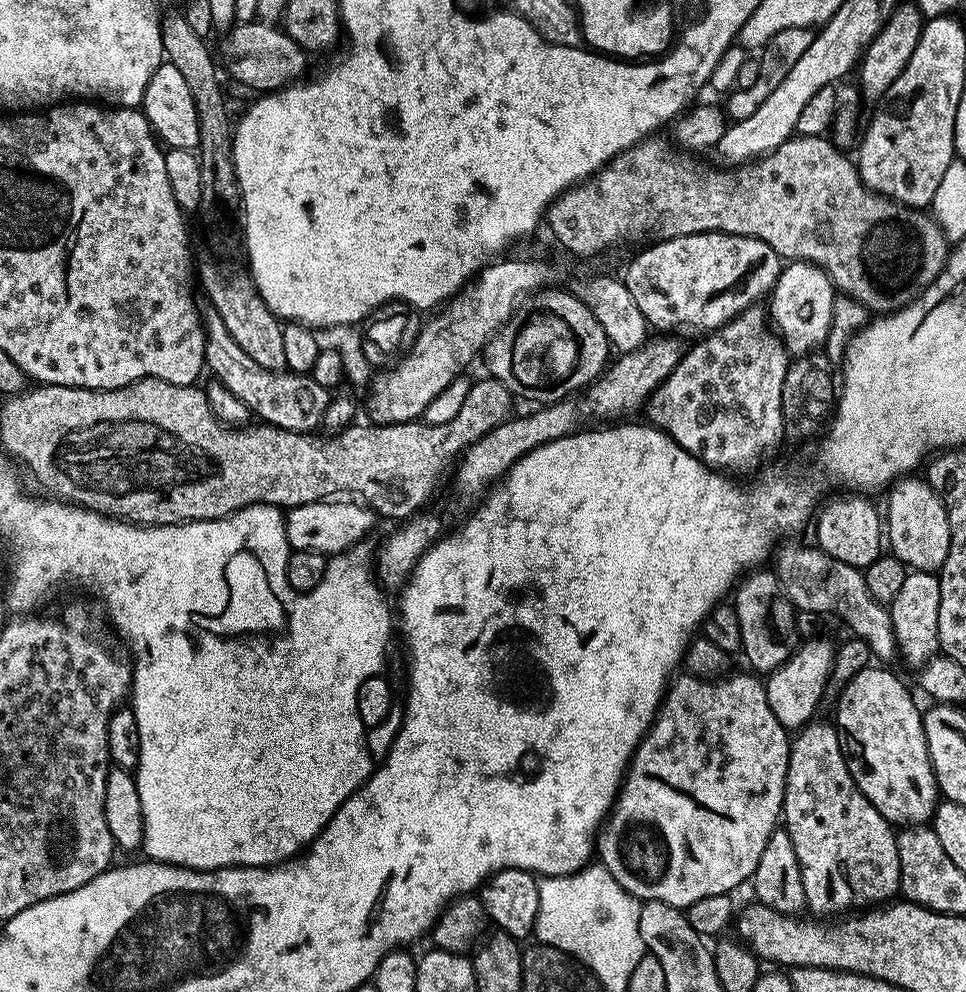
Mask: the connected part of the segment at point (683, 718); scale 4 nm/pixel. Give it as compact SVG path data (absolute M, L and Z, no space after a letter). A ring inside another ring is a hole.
M677 675L675 679L667 685L666 699L661 703L654 723L647 729L647 731L645 731L643 740L639 741L636 745L636 753L629 759L628 767L622 776L620 792L614 797L612 810L607 813L606 819L598 832L598 852L600 848L600 856L598 856L598 860L599 863L603 864L606 870L610 870L610 874L614 874L614 878L618 882L618 886L622 886L630 895L636 897L636 899L641 902L653 900L654 902L664 902L668 903L672 907L686 910L694 902L698 902L698 898L710 898L714 894L722 894L723 896L726 896L735 893L734 890L739 886L739 884L747 885L749 881L751 881L754 870L758 866L758 858L762 858L762 849L766 847L766 842L770 838L770 834L775 832L778 827L778 821L781 819L782 809L784 807L784 787L786 786L786 774L788 773L790 732L789 729L782 726L782 722L778 722L778 718L774 718L774 710L770 710L770 702L766 698L766 690L764 689L765 681L761 679L759 675L747 675L748 676L728 676L725 680L716 680L720 678L699 680L696 676Z

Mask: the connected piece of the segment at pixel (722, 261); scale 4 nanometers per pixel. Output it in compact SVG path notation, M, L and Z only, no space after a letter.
M699 232L689 236L661 239L645 252L640 252L628 264L628 273L623 273L624 284L634 297L638 310L647 318L653 329L672 334L676 328L689 328L696 334L715 332L740 312L753 307L762 296L767 297L776 285L782 267L782 257L766 242L753 236L739 236L725 232Z

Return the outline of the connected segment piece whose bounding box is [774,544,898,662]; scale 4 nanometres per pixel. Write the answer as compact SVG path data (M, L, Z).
M784 544L775 549L774 571L784 583L786 594L792 607L802 611L814 611L819 614L836 612L852 627L851 635L864 640L872 651L873 657L880 662L897 659L898 647L895 640L894 623L889 609L873 598L866 590L866 578L861 569L846 566L830 558L819 546L807 548L804 544Z

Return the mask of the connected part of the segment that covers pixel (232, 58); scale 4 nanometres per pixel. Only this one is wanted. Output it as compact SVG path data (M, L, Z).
M272 22L233 23L223 33L224 41L218 48L218 60L223 71L233 76L240 84L253 88L253 93L275 92L299 81L308 68L309 53L284 33L283 27Z

